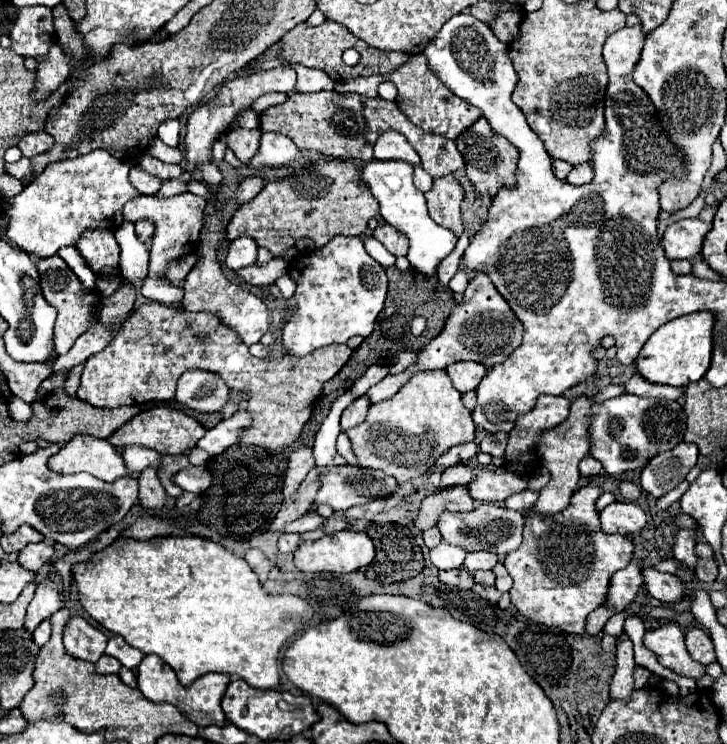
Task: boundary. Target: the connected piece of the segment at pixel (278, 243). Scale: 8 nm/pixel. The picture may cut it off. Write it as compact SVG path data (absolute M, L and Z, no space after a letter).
M314 158L310 166L296 170L284 180L268 182L252 202L240 204L228 224L226 240L248 234L262 248L270 250L272 256L282 256L294 248L300 238L310 238L316 248L322 248L338 234L362 236L368 228L368 220L378 214L378 202L362 182L360 166L336 158Z

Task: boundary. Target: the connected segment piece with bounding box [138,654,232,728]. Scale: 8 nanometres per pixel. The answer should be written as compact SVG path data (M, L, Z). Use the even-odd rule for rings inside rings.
M144 656L144 662L138 666L138 688L140 692L152 700L152 702L168 702L168 704L174 704L178 706L178 709L187 716L194 715L194 722L198 726L208 726L208 724L216 724L216 726L224 726L226 724L226 716L222 712L222 696L230 684L230 674L204 674L202 678L194 680L190 686L182 686L174 674L174 670L158 656ZM202 712L206 714L203 716Z

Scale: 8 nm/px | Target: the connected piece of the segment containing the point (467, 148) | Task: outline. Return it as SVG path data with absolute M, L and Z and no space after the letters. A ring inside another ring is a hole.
M478 120L474 126L464 130L464 134L460 134L456 138L456 144L464 156L466 174L480 196L494 198L500 188L516 186L516 164L518 164L518 156L520 156L518 148L512 146L502 136L498 136L498 134L494 136L494 132L486 120Z

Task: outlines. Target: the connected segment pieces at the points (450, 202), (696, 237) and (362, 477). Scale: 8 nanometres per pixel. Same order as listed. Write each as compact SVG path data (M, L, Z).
M452 174L436 178L432 190L428 190L424 196L428 200L430 218L436 224L452 230L456 236L460 236L464 232L460 218L460 202L464 198L464 190L456 182L456 178Z
M698 218L678 220L666 228L664 252L668 260L692 260L700 254L702 242L710 232L710 224Z
M332 466L320 482L322 486L314 504L328 504L340 512L398 492L398 482L394 478L360 466Z

